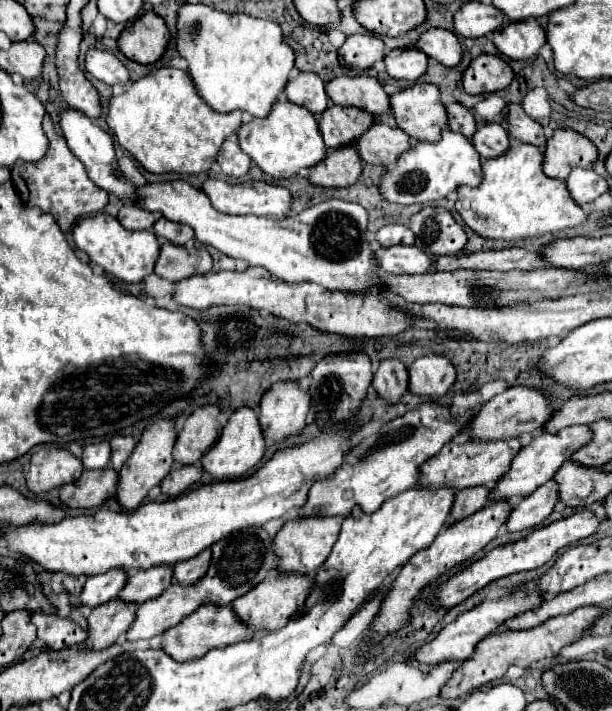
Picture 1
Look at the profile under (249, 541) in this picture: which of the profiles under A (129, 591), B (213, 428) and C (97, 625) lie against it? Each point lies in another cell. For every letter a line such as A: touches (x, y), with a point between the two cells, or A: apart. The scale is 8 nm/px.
A: touches (158, 595)
B: apart
C: touches (133, 621)

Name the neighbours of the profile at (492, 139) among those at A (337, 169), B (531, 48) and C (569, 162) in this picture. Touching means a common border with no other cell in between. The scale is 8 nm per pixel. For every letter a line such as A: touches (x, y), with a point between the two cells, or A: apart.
A: apart
B: apart
C: apart

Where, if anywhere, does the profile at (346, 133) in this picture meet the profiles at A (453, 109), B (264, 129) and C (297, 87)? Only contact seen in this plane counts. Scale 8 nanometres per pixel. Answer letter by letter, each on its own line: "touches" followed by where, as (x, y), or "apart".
A: apart
B: touches (320, 134)
C: touches (324, 111)

